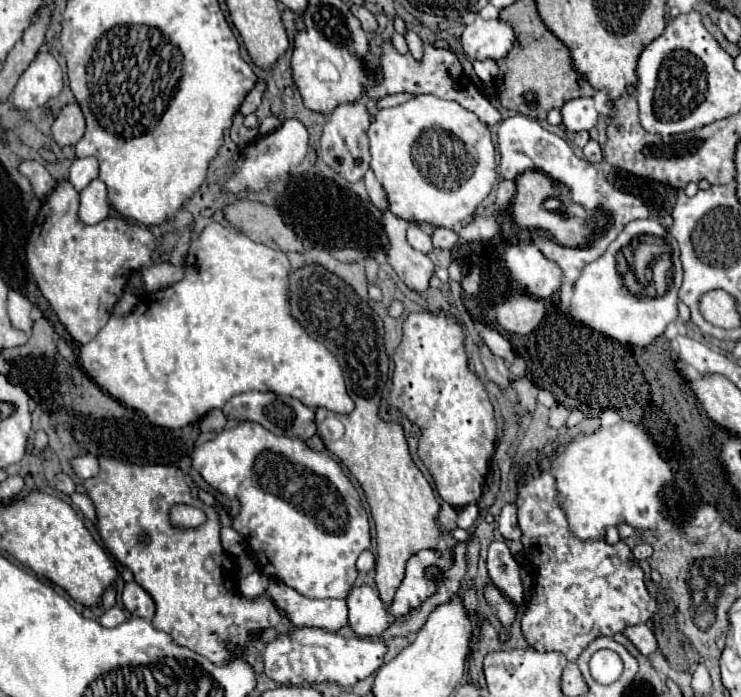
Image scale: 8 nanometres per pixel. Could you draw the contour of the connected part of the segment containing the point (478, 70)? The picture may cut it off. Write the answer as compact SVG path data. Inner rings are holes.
M487 58L487 60L475 60L473 62L473 68L475 68L475 74L481 78L481 80L491 80L497 76L499 68L497 68L497 62Z

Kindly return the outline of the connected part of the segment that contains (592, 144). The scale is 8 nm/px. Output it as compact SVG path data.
M589 140L583 148L583 154L589 162L601 162L601 146L597 140Z

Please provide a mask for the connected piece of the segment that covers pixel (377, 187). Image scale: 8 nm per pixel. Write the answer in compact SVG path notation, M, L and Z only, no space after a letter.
M369 170L365 174L365 184L367 184L367 192L369 192L369 198L371 202L379 208L379 210L387 210L387 194L383 190L383 186L377 182L375 174Z

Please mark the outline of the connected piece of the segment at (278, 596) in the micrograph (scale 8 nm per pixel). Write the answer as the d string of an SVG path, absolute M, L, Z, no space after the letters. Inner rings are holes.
M271 580L271 588L267 588L267 594L295 626L315 626L331 632L339 630L341 626L347 626L345 600L305 598L279 580Z

